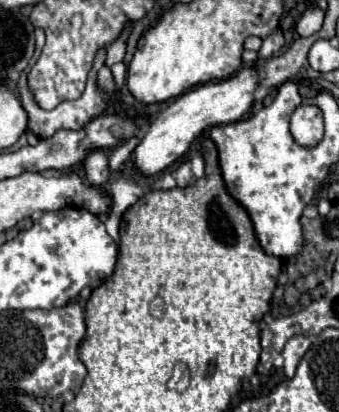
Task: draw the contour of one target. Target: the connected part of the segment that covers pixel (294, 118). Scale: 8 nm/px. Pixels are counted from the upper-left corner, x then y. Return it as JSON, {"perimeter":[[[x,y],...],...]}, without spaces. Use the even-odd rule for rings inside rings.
{"perimeter":[[[299,105],[291,115],[291,133],[299,145],[317,145],[323,137],[323,113],[315,105]]]}

